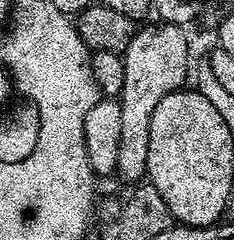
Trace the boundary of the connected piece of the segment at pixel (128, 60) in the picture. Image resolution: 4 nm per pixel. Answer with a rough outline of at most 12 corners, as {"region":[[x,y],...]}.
{"region":[[158,21],[123,52],[116,177],[147,174],[151,116],[190,77],[186,31]]}

